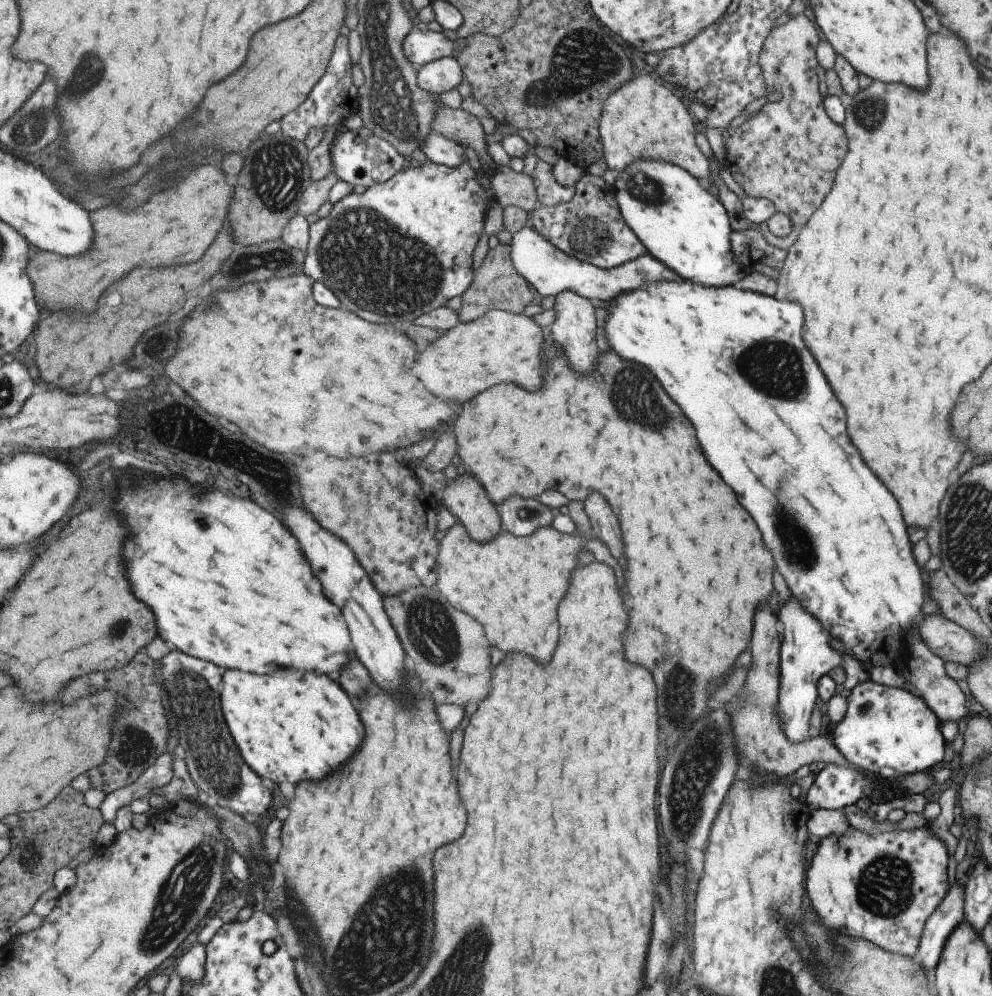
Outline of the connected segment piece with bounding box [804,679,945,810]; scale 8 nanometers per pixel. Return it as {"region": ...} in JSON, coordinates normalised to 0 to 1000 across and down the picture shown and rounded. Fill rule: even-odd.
{"region":[[[871,683],[857,692],[853,700],[850,721],[837,730],[836,738],[842,751],[856,769],[833,767],[821,777],[820,785],[811,796],[815,810],[848,812],[874,800],[880,793],[892,799],[913,799],[898,783],[909,777],[932,775],[949,764],[952,742],[946,721],[936,713],[927,699],[909,691],[901,691]],[[870,773],[872,777],[866,777]]]}

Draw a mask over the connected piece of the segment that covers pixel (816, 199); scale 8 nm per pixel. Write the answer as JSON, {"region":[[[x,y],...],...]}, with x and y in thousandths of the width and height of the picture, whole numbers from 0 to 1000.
{"region":[[[805,13],[796,17],[790,24],[784,25],[782,28],[778,28],[771,40],[768,42],[767,50],[764,54],[764,65],[766,73],[768,74],[768,82],[770,88],[773,90],[773,95],[776,91],[784,90],[786,94],[785,100],[771,102],[762,114],[752,118],[752,122],[748,126],[740,129],[731,129],[727,132],[727,137],[731,150],[731,160],[729,168],[734,171],[739,178],[739,181],[743,183],[747,191],[753,198],[759,198],[760,200],[776,201],[780,205],[780,209],[783,214],[789,214],[798,221],[799,227],[808,227],[814,223],[814,220],[818,217],[819,213],[822,213],[822,209],[828,205],[830,197],[836,193],[838,189],[838,183],[840,183],[840,175],[842,175],[842,169],[846,167],[846,163],[850,161],[852,153],[854,153],[854,141],[853,135],[849,130],[849,126],[842,124],[836,120],[836,117],[832,114],[831,108],[829,107],[829,98],[824,91],[824,75],[822,75],[822,68],[825,66],[824,59],[822,58],[823,46],[826,42],[826,36],[820,24],[810,13]]]}

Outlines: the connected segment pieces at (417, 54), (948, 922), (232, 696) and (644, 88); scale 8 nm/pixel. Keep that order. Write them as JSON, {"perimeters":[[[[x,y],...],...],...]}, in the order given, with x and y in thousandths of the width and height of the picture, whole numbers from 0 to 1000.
{"perimeters":[[[[415,27],[405,38],[405,55],[419,68],[441,60],[443,57],[458,56],[461,46],[449,38],[446,32],[422,30]]],[[[961,886],[951,904],[943,911],[931,928],[928,946],[924,952],[926,968],[934,974],[945,968],[951,947],[963,928],[971,922],[971,890]]],[[[271,671],[269,677],[229,673],[224,710],[244,762],[257,777],[281,785],[322,783],[364,747],[366,731],[350,697],[328,677]]],[[[651,70],[650,72],[641,72],[637,76],[636,80],[632,83],[628,83],[625,87],[622,87],[618,92],[615,92],[611,95],[611,99],[607,104],[607,111],[605,112],[605,117],[603,120],[603,132],[605,135],[605,140],[607,141],[607,161],[610,163],[610,167],[613,167],[614,170],[625,172],[627,169],[630,169],[637,161],[643,160],[658,160],[665,162],[672,162],[673,164],[688,168],[689,171],[692,171],[699,179],[702,179],[706,184],[715,183],[715,165],[713,164],[713,158],[711,158],[703,145],[701,145],[700,135],[704,129],[702,121],[699,116],[696,114],[696,111],[693,108],[691,101],[675,87],[670,85],[668,82],[665,82],[661,77],[659,77],[655,71]]]]}

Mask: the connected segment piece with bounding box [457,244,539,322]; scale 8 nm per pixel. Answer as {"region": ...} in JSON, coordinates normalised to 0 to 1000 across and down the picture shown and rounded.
{"region":[[[502,245],[491,252],[485,266],[477,273],[475,285],[466,295],[466,300],[465,309],[461,312],[462,321],[473,323],[496,311],[523,315],[527,312],[529,306],[534,303],[541,303],[543,298],[541,299],[539,291],[519,271],[514,260],[512,246]]]}

